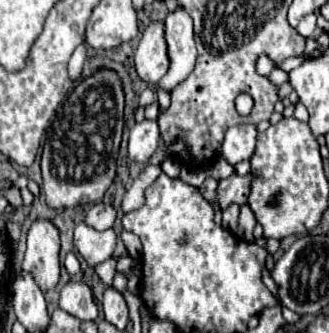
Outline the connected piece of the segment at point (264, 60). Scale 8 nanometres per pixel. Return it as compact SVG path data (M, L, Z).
M260 55L258 61L256 61L256 71L258 71L258 75L262 75L262 77L268 77L274 67L276 67L276 63L274 63L268 55Z

